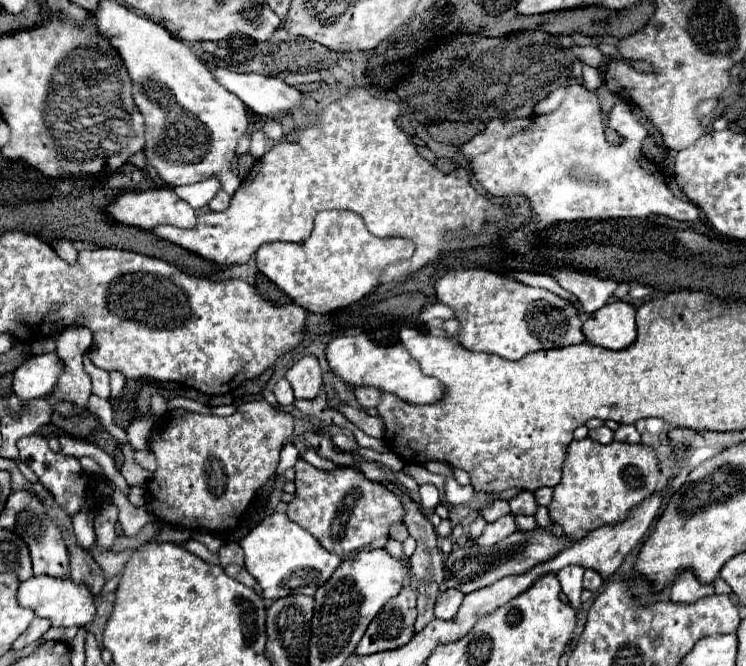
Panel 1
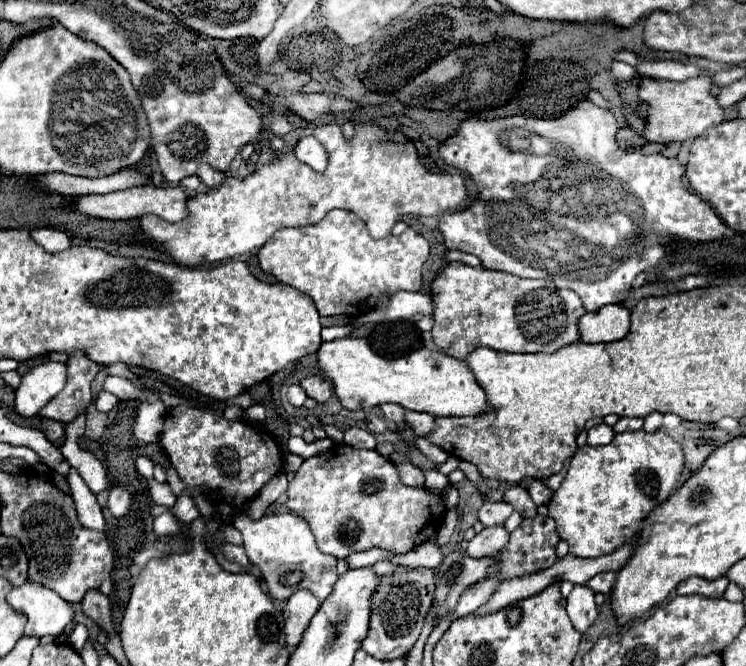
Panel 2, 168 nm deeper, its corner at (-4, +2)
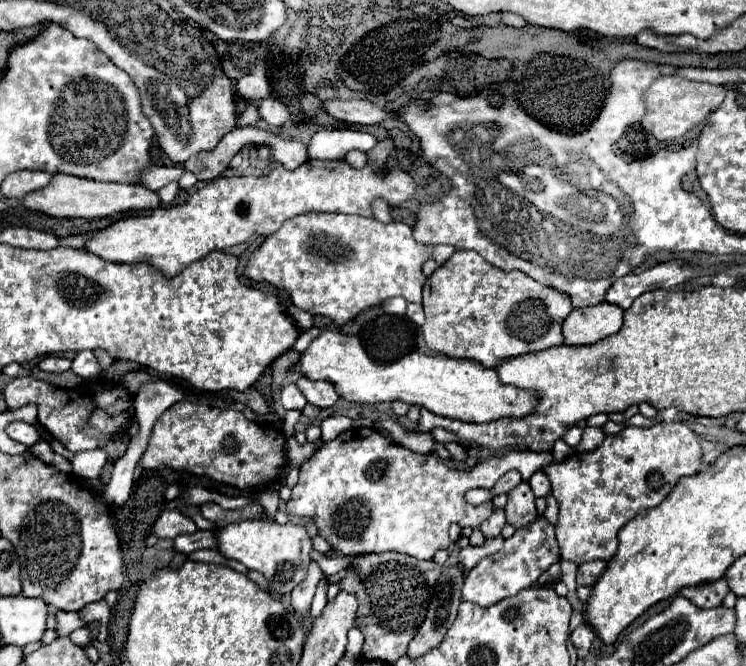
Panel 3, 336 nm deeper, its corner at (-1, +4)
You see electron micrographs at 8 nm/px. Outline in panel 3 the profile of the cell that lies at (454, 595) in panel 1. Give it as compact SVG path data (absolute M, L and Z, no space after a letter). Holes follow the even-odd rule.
M537 518L527 528L515 530L515 534L505 540L505 546L497 554L483 558L469 572L463 584L463 600L475 602L479 606L491 606L507 596L515 596L523 588L535 586L539 576L557 560L559 560L559 546L555 538L555 528L545 518Z

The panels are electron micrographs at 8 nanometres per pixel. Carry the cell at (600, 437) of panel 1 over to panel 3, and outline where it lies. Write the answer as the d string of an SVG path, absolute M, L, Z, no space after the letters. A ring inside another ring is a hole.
M587 426L587 428L583 430L583 438L581 438L577 450L579 450L579 452L591 452L591 450L595 450L595 448L601 446L603 438L605 438L605 434L603 434L601 428L591 428L591 426Z

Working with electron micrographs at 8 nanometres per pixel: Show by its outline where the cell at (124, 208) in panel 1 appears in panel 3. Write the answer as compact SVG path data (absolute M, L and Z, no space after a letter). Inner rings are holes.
M53 174L51 182L43 190L35 190L35 194L29 194L23 200L23 206L53 218L105 218L125 210L153 210L161 206L161 200L157 192L151 192L141 184L113 184L71 174Z

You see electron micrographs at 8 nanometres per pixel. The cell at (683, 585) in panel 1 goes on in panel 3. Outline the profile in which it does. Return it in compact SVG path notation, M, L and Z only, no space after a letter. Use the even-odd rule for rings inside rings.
M721 578L717 582L703 584L703 586L687 586L681 590L681 596L691 600L699 608L715 608L723 604L723 598L727 596L727 592L729 592L729 586L725 578Z

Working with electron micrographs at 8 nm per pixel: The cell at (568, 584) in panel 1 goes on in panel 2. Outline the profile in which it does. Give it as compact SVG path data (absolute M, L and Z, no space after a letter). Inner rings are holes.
M576 584L568 596L566 612L574 628L578 628L578 632L584 632L598 616L598 610L594 604L594 592L586 584Z

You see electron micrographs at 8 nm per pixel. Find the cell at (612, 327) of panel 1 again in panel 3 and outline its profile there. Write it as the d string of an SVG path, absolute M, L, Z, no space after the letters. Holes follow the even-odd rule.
M601 302L591 308L575 308L563 322L565 344L583 346L595 344L623 326L623 310L619 306Z

